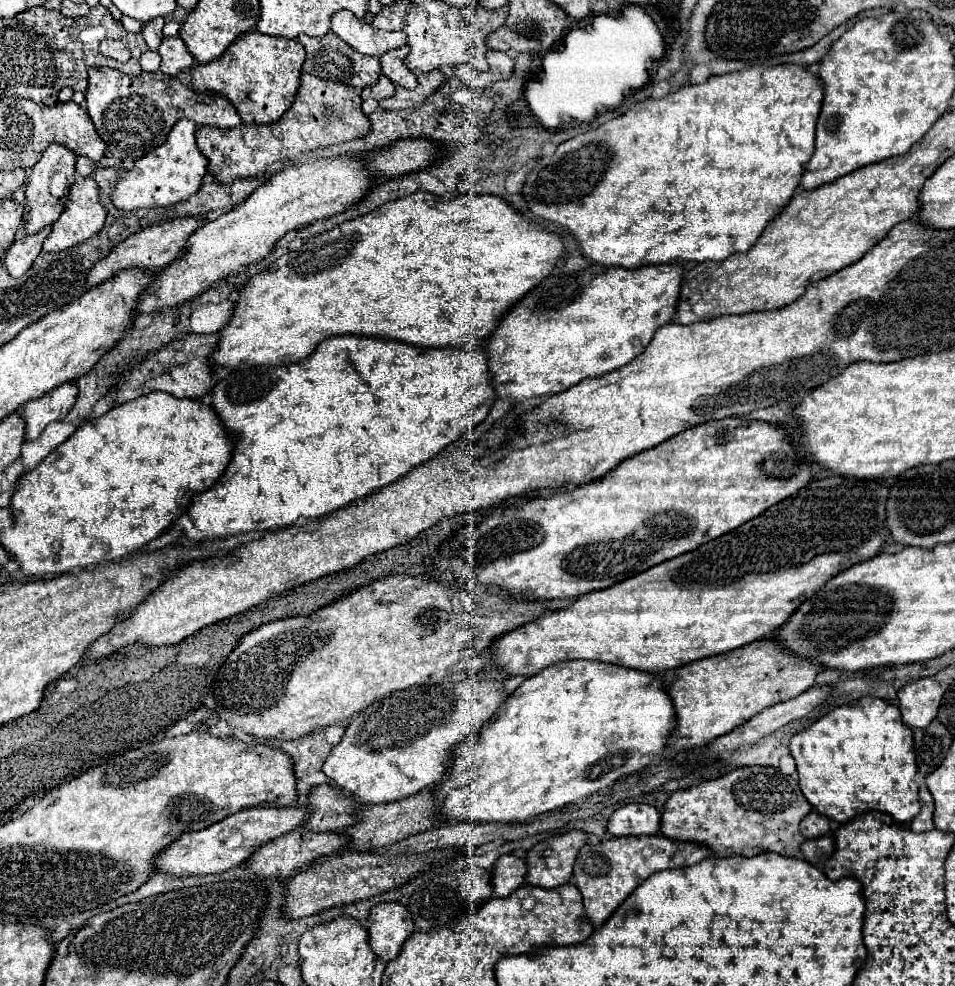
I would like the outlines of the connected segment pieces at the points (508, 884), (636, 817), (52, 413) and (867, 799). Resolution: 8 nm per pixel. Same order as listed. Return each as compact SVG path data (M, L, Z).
M500 856L494 864L492 872L492 886L496 896L510 896L520 884L524 882L526 876L526 862L516 858L516 856Z
M626 804L608 820L608 832L616 838L620 836L640 836L640 834L658 834L660 830L660 812L648 804Z
M66 382L42 398L26 402L22 408L22 416L26 420L26 440L36 440L50 422L64 420L76 402L76 396L78 386L74 382Z
M866 696L856 700L854 704L830 710L810 728L792 736L790 752L798 766L798 782L802 794L822 816L830 820L844 824L858 814L876 810L890 814L896 824L904 824L920 812L912 730L906 724L902 724L900 710L880 698Z

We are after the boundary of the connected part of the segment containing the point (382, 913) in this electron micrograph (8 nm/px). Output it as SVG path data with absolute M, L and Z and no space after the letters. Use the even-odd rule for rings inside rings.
M382 902L370 910L368 934L370 948L390 962L398 956L404 940L414 932L414 922L406 906L398 902Z

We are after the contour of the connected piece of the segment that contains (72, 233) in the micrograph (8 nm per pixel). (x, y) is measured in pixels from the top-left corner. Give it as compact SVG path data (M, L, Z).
M76 178L76 182L70 188L70 202L66 204L66 210L62 212L60 220L52 226L52 234L44 240L46 252L60 252L66 248L72 248L74 244L80 244L92 236L96 236L104 228L106 220L106 208L100 204L100 188L92 178Z

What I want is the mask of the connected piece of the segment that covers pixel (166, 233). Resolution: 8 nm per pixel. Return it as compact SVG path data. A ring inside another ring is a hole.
M188 216L188 218L178 218L178 220L166 220L166 222L152 224L144 230L132 234L130 238L120 242L114 248L114 252L110 252L106 258L96 262L96 266L92 268L92 272L88 276L88 288L96 286L100 282L106 282L108 278L112 278L116 272L120 272L124 268L148 268L150 272L158 272L160 268L166 268L182 252L190 234L196 232L204 224L204 220L206 220L206 216Z

